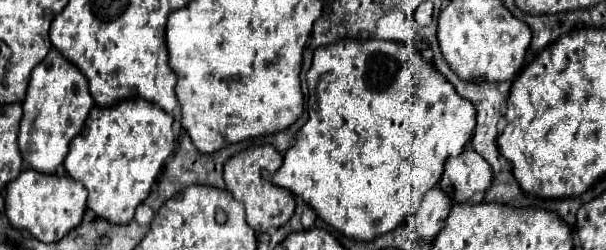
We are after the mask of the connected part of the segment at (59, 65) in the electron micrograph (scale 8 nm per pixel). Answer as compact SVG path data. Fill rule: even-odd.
M53 48L47 58L31 72L27 96L23 100L23 118L17 138L23 160L37 172L53 174L65 160L69 142L81 132L93 104L95 102L91 100L83 72L79 72L79 68L75 68L67 58L59 56L59 52Z

